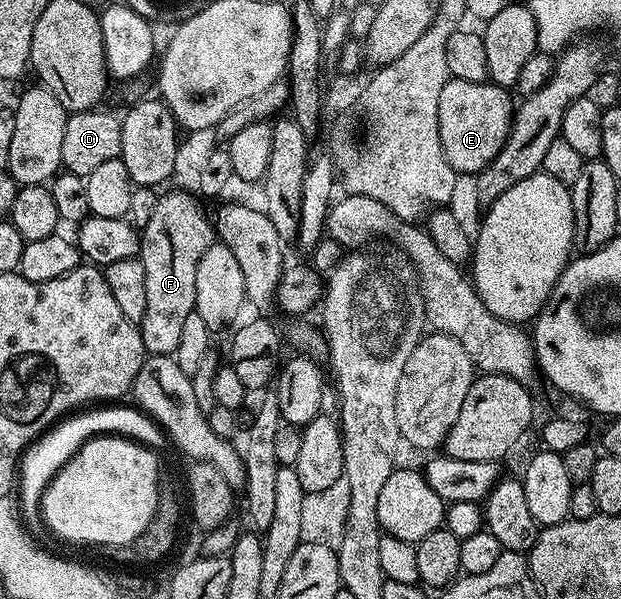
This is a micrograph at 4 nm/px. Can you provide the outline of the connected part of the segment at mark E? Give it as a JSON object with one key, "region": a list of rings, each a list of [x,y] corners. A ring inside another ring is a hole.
{"region":[[[450,78],[447,84],[443,84],[443,92],[439,92],[439,140],[443,144],[443,152],[456,170],[458,175],[476,176],[499,156],[503,144],[509,135],[509,129],[513,126],[515,102],[509,99],[510,91],[503,86],[495,86],[492,82],[480,82],[471,84],[467,80]]]}

